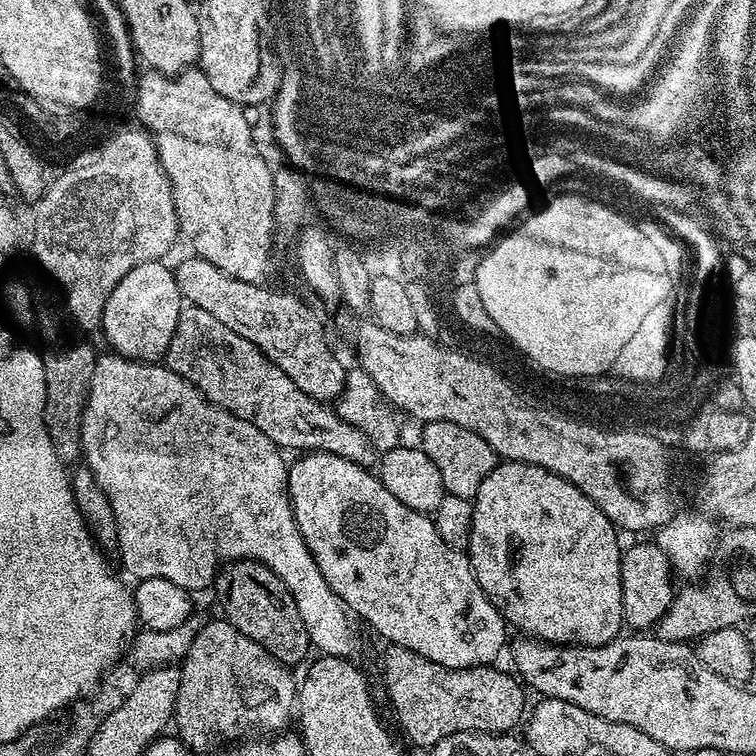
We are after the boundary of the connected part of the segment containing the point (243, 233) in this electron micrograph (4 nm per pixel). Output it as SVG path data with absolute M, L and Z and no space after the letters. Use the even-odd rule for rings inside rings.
M144 70L139 73L137 82L139 93L139 105L135 108L135 119L139 121L145 132L151 136L156 144L156 153L160 159L164 173L168 175L168 181L172 183L172 193L174 194L174 206L178 214L180 231L183 239L192 243L191 251L197 257L205 259L206 262L213 263L218 270L242 282L263 285L266 278L272 272L272 232L277 231L277 224L273 220L273 208L275 206L275 182L273 180L273 169L268 169L268 164L264 161L264 156L260 153L260 148L256 145L256 140L252 137L252 128L248 125L249 114L243 107L224 98L210 86L206 74L199 70L185 70L175 76L167 76L161 72Z

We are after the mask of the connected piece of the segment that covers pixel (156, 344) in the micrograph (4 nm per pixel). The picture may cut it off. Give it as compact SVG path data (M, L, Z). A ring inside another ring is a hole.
M148 260L144 264L134 266L118 286L106 298L106 310L104 311L104 322L102 333L108 339L108 344L113 353L125 356L127 360L142 360L145 362L160 362L168 355L170 338L174 338L174 330L178 326L178 318L182 307L182 297L176 285L175 271L167 268L167 263L159 260Z

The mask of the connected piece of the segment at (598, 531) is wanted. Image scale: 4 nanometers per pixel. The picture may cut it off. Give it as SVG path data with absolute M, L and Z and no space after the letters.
M510 460L497 463L496 469L490 474L486 474L482 486L478 486L472 500L472 533L466 545L466 555L469 562L472 563L472 569L482 590L488 595L494 607L500 611L500 615L504 617L505 621L511 627L513 624L520 631L517 633L534 640L543 640L546 644L579 644L581 648L593 648L615 640L625 627L622 578L620 577L622 543L620 544L616 535L618 535L616 525L608 521L606 514L602 514L602 510L598 510L598 506L594 506L594 502L590 502L590 498L586 498L586 494L582 494L582 490L578 490L578 486L566 482L566 478L562 478L542 466L534 466L521 460Z

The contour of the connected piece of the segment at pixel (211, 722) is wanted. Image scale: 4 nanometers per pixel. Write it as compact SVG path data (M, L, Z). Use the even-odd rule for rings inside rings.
M227 619L212 620L196 633L190 650L179 665L180 685L174 713L174 728L193 753L208 752L223 740L240 742L245 738L260 738L265 734L280 734L288 723L293 723L296 708L297 681L287 667L277 662L265 648L258 646L246 634L239 632Z

